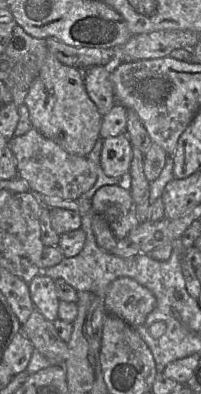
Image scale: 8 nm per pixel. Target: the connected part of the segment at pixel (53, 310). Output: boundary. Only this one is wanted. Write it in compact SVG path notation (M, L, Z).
M38 274L28 284L35 308L49 321L58 319L60 300L56 294L55 280L47 275Z

